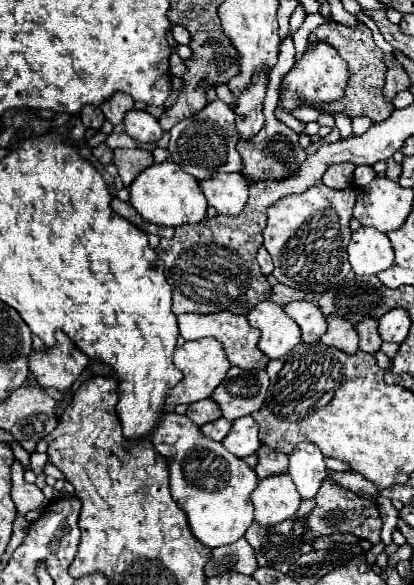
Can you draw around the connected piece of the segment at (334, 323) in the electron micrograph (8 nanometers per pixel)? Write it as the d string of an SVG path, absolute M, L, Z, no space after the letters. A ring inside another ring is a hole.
M336 313L328 315L326 321L328 321L328 329L320 337L322 343L342 349L342 351L356 351L358 349L358 335L356 335L356 329L350 321L346 321L344 317L340 317Z

